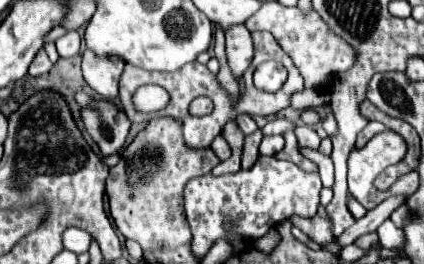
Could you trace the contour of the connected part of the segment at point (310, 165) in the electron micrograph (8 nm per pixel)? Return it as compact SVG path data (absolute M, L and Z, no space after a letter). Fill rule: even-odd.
M288 130L288 132L284 134L284 140L286 140L286 144L284 144L282 152L276 154L278 158L290 160L290 162L294 162L298 168L302 168L302 170L306 170L306 172L318 172L318 166L316 166L312 160L308 160L308 158L300 152L300 146L298 146L296 136L294 136L292 130Z

